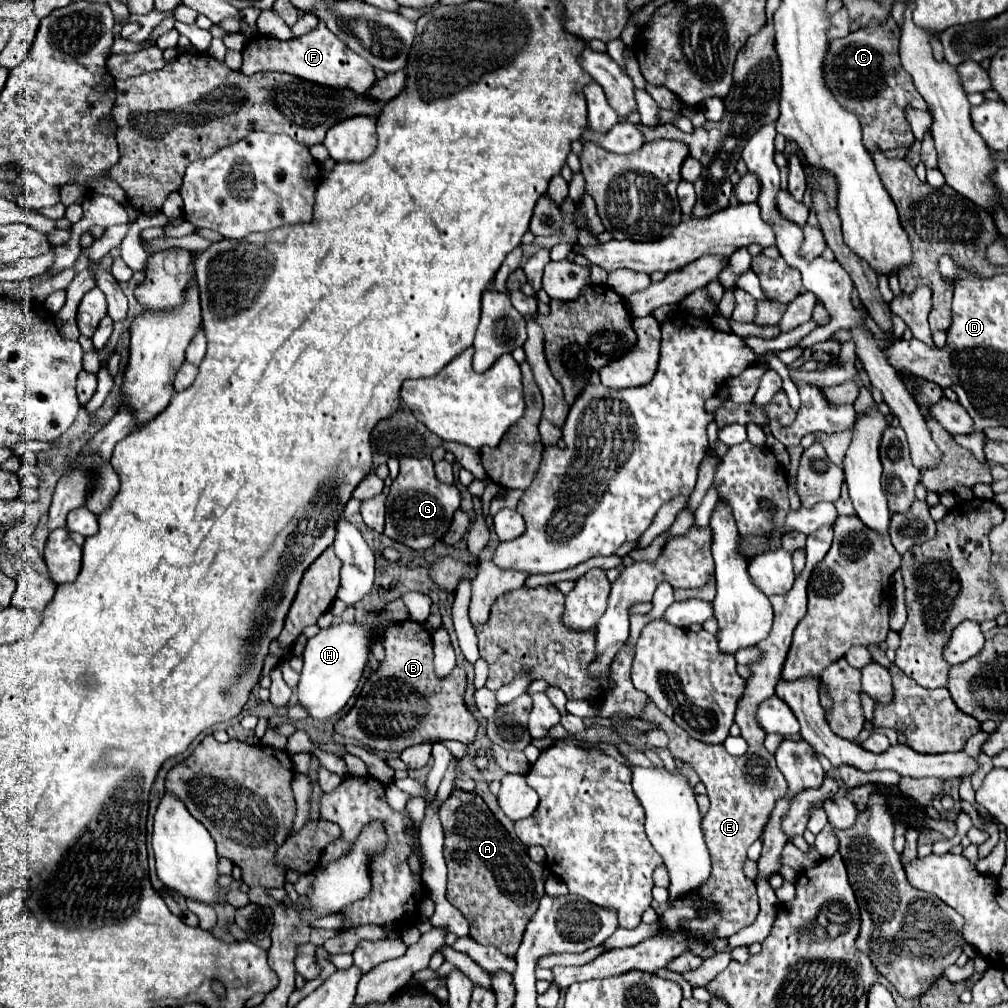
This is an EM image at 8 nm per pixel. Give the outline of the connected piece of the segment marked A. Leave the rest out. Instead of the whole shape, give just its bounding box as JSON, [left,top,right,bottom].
[440,790,546,958]

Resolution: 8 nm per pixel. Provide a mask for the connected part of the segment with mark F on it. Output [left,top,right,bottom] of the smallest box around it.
[242,22,376,94]

